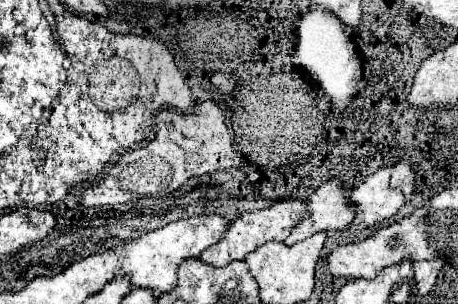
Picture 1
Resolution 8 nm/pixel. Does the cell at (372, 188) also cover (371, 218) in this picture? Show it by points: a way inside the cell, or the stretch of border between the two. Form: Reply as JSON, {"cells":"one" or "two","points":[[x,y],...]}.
{"cells":"one","points":[[366,203]]}

